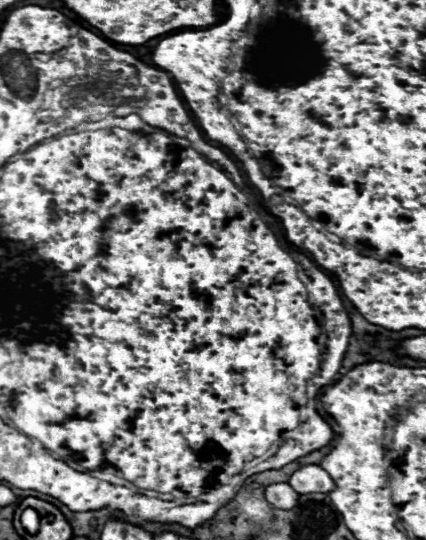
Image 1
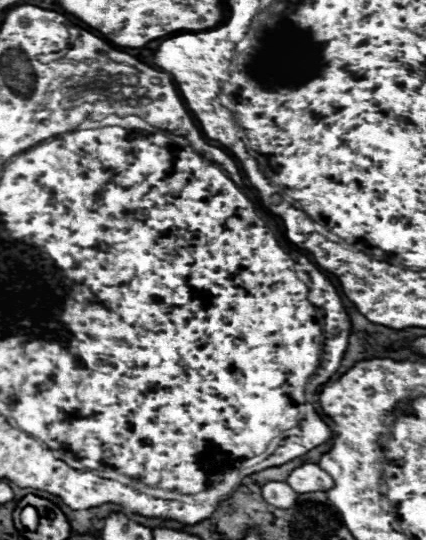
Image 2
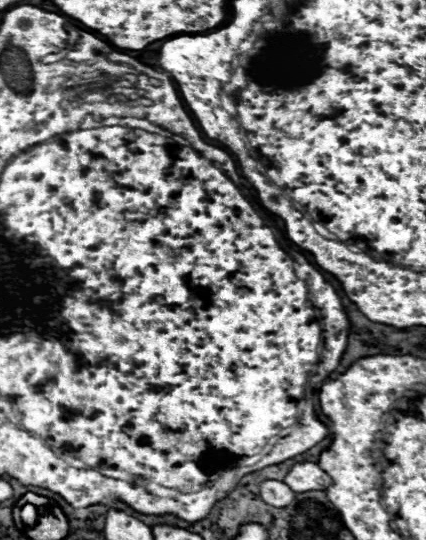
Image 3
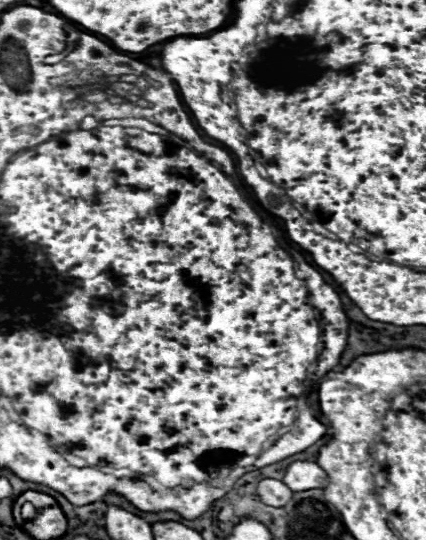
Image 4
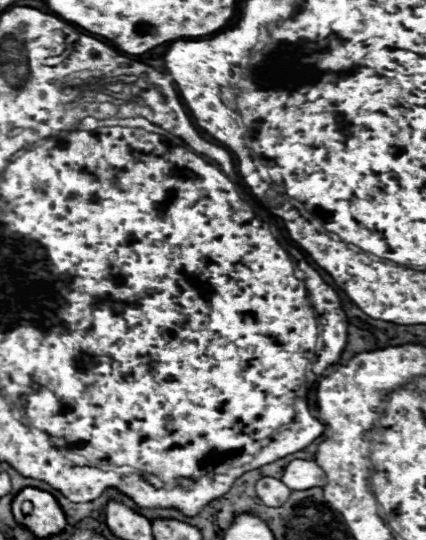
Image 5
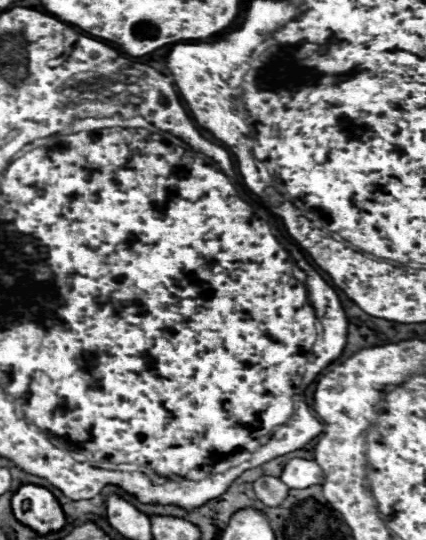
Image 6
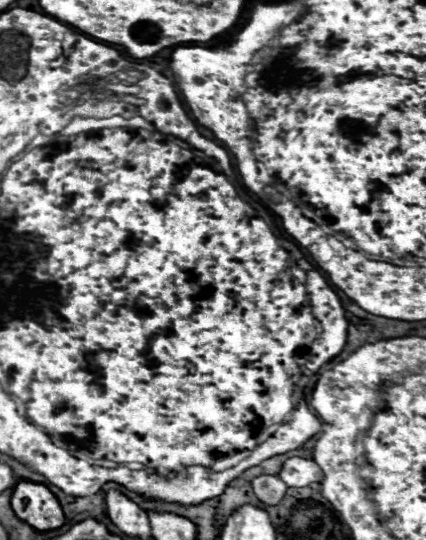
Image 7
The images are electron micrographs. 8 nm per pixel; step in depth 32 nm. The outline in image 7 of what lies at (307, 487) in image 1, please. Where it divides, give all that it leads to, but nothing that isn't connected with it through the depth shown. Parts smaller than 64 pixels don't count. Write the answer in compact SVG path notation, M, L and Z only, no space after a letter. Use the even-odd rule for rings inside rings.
M288 458L282 464L282 470L278 474L286 486L294 486L294 488L304 488L312 482L320 482L324 478L322 470L318 468L318 464L314 460L306 460L306 458Z

